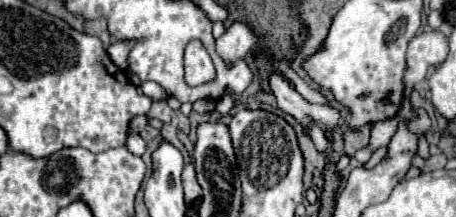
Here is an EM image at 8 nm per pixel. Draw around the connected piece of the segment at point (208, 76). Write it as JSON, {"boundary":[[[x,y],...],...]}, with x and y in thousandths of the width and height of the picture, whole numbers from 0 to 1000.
{"boundary":[[[434,184],[412,194],[404,235],[404,281],[406,373],[412,396],[439,396],[447,378],[469,369],[474,313],[469,313],[452,221]]]}

